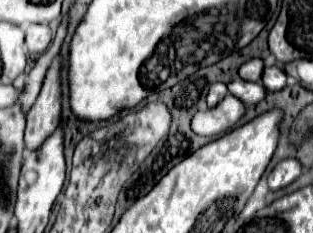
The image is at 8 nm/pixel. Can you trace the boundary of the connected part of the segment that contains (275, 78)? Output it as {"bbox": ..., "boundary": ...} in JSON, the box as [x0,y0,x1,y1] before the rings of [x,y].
{"bbox":[263,66,287,92],"boundary":[[[269,66],[265,68],[265,78],[263,78],[263,84],[269,92],[275,92],[275,90],[283,90],[287,86],[287,74],[279,68],[279,66]]]}

